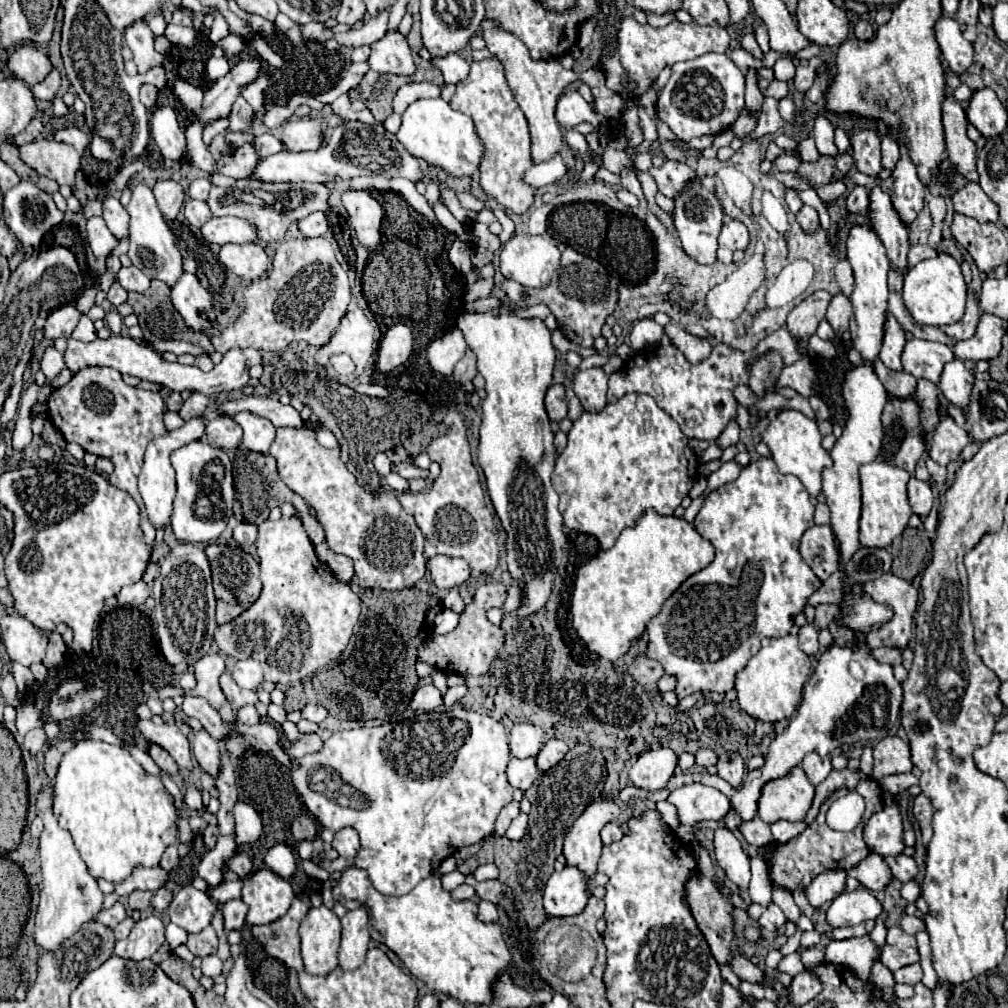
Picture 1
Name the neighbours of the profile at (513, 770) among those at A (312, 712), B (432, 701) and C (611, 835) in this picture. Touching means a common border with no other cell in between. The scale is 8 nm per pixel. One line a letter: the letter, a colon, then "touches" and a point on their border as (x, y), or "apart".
A: apart
B: apart
C: apart

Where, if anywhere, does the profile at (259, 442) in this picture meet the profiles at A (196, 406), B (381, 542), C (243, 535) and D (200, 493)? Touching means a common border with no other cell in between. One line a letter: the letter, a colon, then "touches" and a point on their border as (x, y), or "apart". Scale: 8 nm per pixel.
A: apart
B: touches (272, 440)
C: apart
D: apart

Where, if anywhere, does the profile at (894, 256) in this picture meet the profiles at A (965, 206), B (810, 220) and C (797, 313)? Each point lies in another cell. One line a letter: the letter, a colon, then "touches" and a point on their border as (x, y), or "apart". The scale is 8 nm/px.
A: apart
B: apart
C: apart

